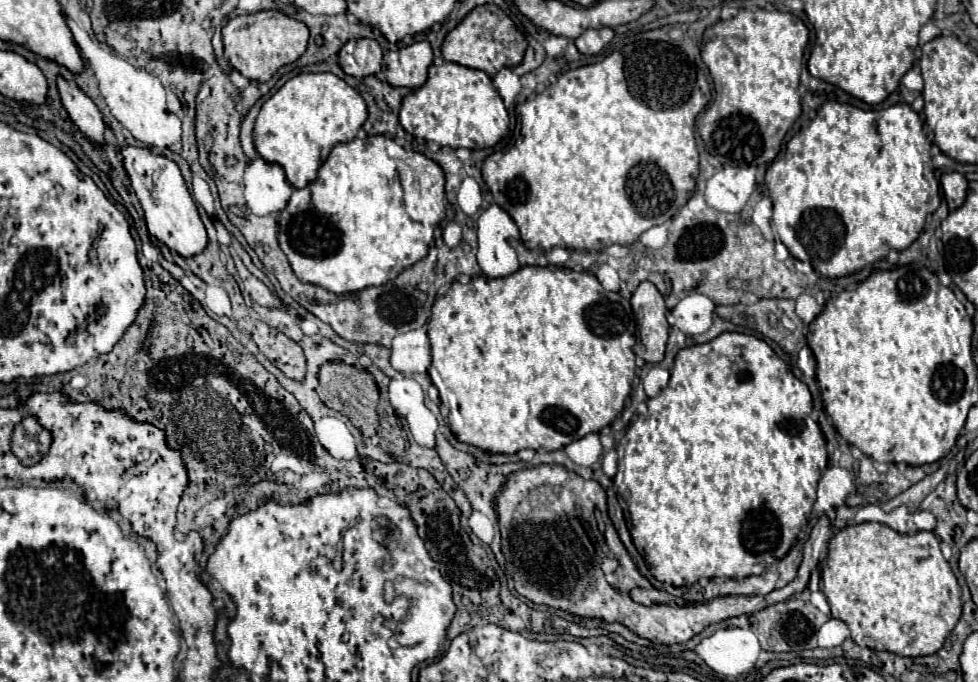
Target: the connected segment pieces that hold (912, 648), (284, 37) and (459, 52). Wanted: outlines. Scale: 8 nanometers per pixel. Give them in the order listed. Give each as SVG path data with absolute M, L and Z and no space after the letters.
M883 523L845 527L829 541L829 557L827 569L821 573L821 589L827 595L831 615L847 623L851 639L857 645L891 651L903 657L937 653L961 617L961 589L933 533L901 535Z
M259 11L233 17L223 27L221 37L233 69L249 81L269 81L279 67L297 61L305 53L309 31L305 23L291 19L281 11Z
M481 5L467 13L467 17L447 33L441 53L445 61L453 61L465 67L481 69L487 75L495 75L501 67L519 65L527 47L525 37L515 29L513 21L497 5Z

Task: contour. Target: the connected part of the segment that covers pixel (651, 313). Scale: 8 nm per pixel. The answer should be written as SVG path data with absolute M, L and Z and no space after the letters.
M649 281L641 283L631 297L631 307L637 317L637 345L633 351L645 361L663 361L665 345L669 337L667 307L663 295Z

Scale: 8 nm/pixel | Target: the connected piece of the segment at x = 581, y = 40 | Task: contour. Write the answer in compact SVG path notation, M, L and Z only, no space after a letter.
M587 29L583 35L575 39L575 45L585 55L597 55L609 41L613 39L613 29Z

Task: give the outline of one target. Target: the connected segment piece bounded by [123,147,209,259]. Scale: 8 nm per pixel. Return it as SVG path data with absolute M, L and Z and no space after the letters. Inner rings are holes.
M137 147L123 149L123 167L141 201L149 233L185 259L203 253L209 241L207 229L197 213L195 201L187 191L187 185L183 181L179 167L163 155L157 155L149 149L137 149Z

